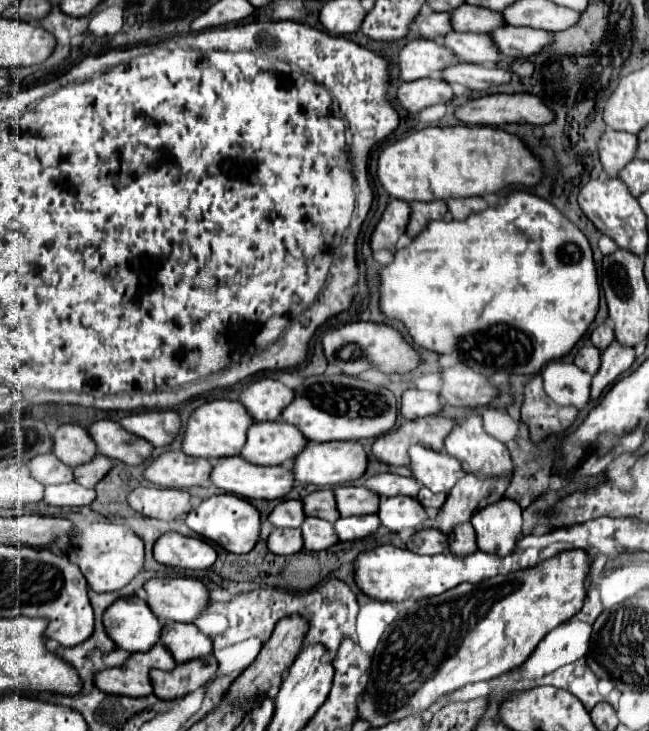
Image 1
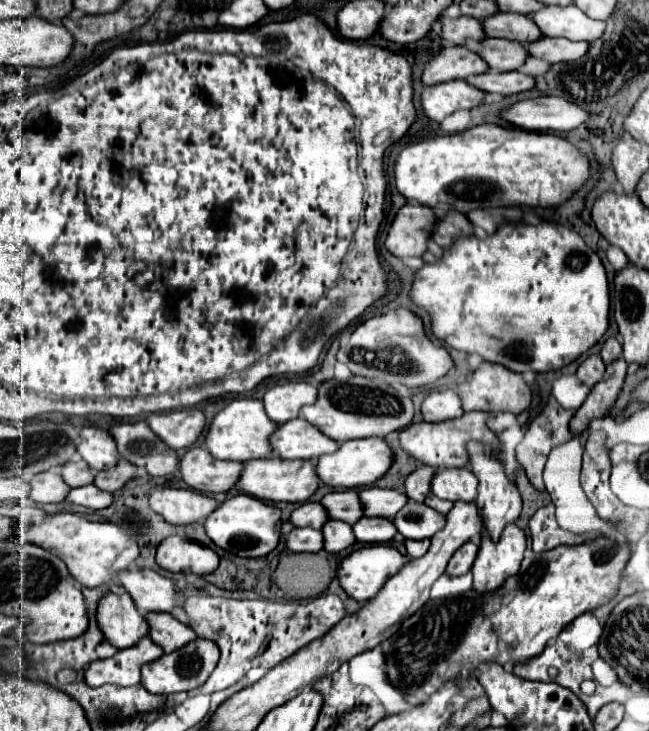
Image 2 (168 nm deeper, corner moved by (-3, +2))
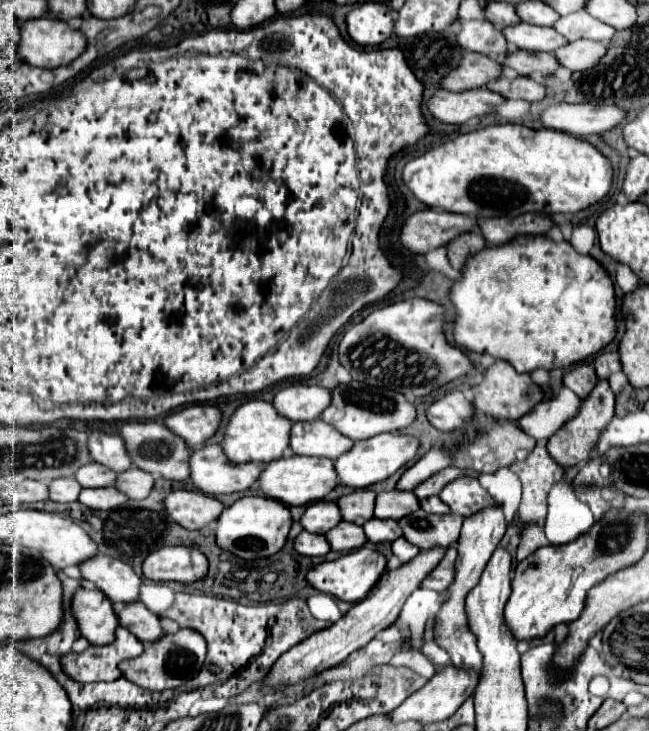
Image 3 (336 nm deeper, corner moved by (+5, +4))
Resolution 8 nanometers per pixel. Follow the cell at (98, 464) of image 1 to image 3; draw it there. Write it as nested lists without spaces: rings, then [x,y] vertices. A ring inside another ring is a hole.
[[[130,468],[122,474],[118,474],[118,480],[116,480],[116,488],[120,492],[124,492],[128,498],[134,498],[134,500],[144,500],[148,498],[148,494],[152,492],[154,488],[154,476],[140,470],[140,468]]]

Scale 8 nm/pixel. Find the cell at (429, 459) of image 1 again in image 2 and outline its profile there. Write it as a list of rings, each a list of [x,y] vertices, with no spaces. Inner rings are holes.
[[[440,468],[432,478],[432,492],[446,500],[476,500],[478,478],[470,468]]]

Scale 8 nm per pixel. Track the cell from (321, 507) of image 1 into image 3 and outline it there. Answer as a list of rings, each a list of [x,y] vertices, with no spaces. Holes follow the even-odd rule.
[[[354,490],[352,494],[342,496],[338,500],[338,506],[346,522],[362,526],[364,520],[372,520],[374,516],[374,502],[376,502],[374,490]]]

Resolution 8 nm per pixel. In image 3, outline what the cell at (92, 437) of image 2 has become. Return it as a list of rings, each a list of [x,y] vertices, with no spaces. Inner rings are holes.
[[[94,432],[90,434],[88,448],[90,448],[90,456],[94,462],[100,462],[114,472],[124,472],[132,466],[132,460],[128,458],[124,440],[120,436]]]

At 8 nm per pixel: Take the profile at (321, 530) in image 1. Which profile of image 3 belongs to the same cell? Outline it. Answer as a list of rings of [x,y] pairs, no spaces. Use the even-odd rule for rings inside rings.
[[[342,522],[336,528],[332,528],[326,534],[326,538],[328,538],[332,550],[338,550],[338,552],[352,552],[356,548],[362,548],[368,542],[362,526],[348,524],[348,522]]]

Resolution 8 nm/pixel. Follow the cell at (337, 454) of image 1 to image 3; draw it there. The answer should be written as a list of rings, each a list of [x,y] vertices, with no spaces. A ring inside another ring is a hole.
[[[378,434],[368,440],[360,440],[354,444],[354,448],[346,454],[342,454],[336,462],[334,468],[338,472],[340,484],[350,486],[350,488],[368,488],[376,482],[382,482],[390,478],[396,470],[400,470],[404,464],[408,464],[420,448],[420,440],[414,436],[406,434]]]

